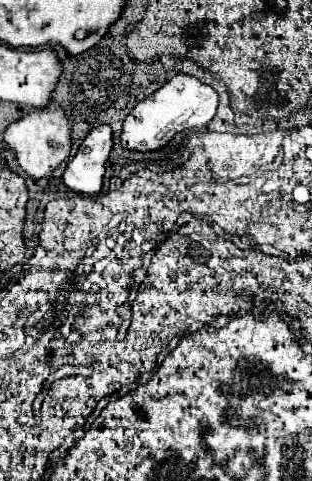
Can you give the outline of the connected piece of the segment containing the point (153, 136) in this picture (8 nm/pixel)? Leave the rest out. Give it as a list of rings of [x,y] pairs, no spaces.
[[[178,73],[164,87],[154,91],[150,97],[140,101],[124,119],[120,131],[120,143],[126,149],[134,151],[156,151],[162,149],[178,131],[186,129],[204,129],[204,125],[216,115],[218,93],[204,85],[198,77]]]

